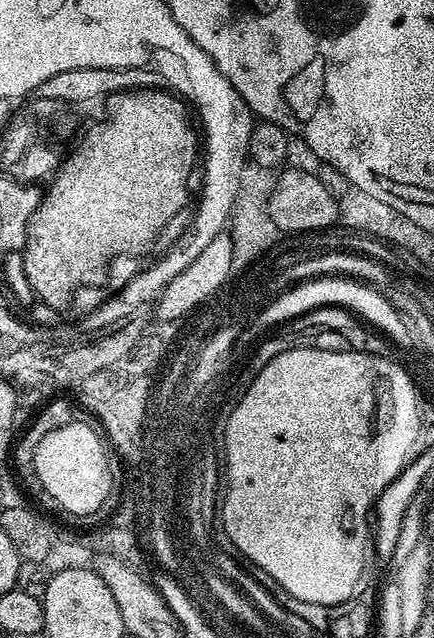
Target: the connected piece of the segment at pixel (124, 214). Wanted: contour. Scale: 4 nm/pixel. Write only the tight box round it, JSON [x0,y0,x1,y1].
[22,91,199,310]

